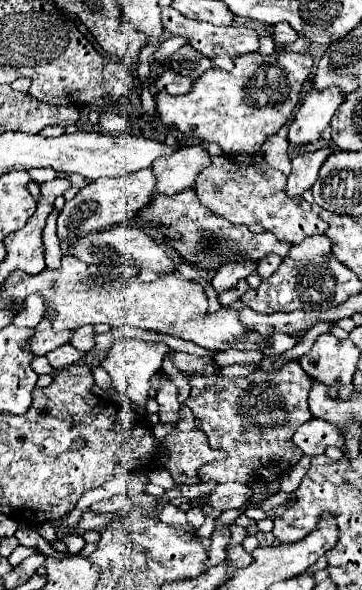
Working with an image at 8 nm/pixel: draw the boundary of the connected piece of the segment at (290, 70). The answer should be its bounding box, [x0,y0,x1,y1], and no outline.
[155,52,313,154]

